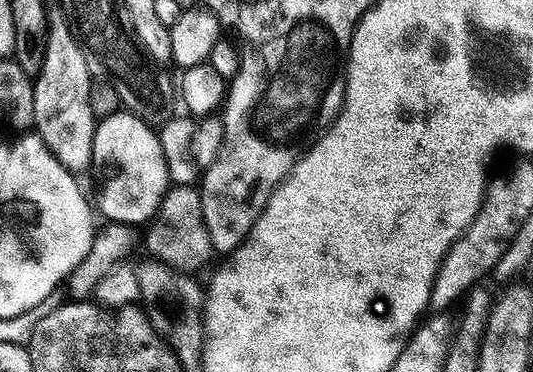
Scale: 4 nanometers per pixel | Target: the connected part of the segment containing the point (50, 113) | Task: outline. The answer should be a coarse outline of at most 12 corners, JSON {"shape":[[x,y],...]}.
{"shape":[[48,32],[33,81],[37,133],[66,169],[93,164],[92,62]]}

